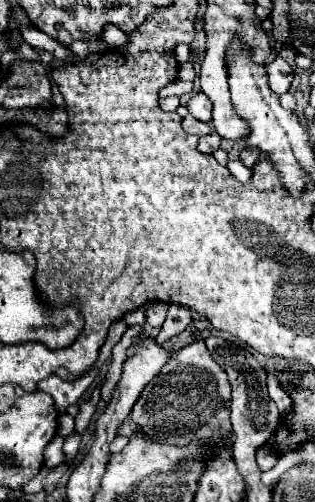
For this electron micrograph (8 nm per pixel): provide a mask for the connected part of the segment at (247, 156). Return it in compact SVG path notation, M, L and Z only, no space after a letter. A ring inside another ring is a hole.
M250 147L250 149L242 149L242 153L240 153L240 161L244 163L244 167L252 169L252 167L256 165L256 161L258 161L258 151L260 151L260 149L254 149L254 147Z

